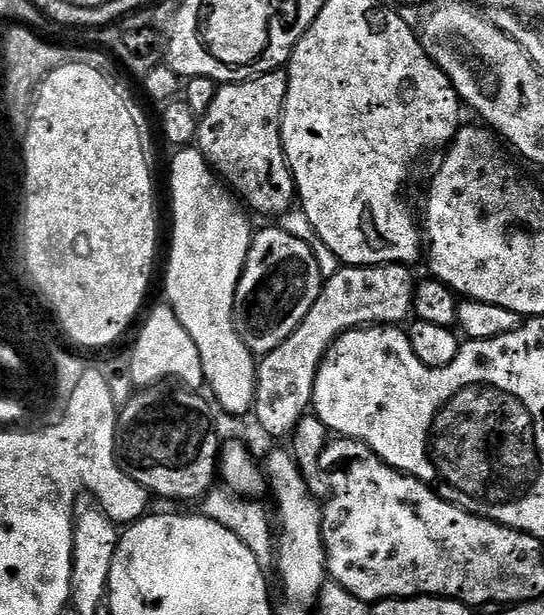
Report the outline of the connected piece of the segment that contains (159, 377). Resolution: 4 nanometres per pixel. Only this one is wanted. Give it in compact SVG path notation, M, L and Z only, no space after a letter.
M162 305L162 307L157 307L154 309L153 312L150 313L149 316L145 319L145 324L141 327L141 332L137 335L137 344L133 347L133 355L130 354L128 356L128 360L130 363L130 369L131 369L131 377L133 378L134 384L138 388L144 389L150 385L161 385L164 384L166 381L173 381L169 379L178 379L178 384L181 385L188 385L190 388L197 389L202 386L202 384L205 383L205 374L203 373L203 361L199 361L199 349L195 349L195 341L191 341L191 333L187 333L187 329L183 329L183 325L179 321L179 317L175 312L173 311L172 307L168 305Z

